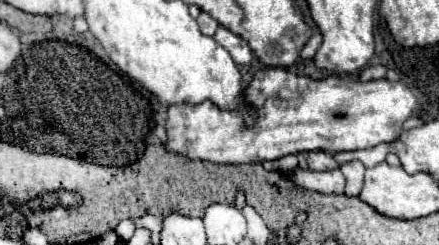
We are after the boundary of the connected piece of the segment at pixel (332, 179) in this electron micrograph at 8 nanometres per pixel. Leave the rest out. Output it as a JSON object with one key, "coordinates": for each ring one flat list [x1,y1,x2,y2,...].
{"coordinates":[[294,169,290,173,292,181,298,187,320,191,320,193,344,193,344,175,340,169,332,171,310,171,310,169]]}

